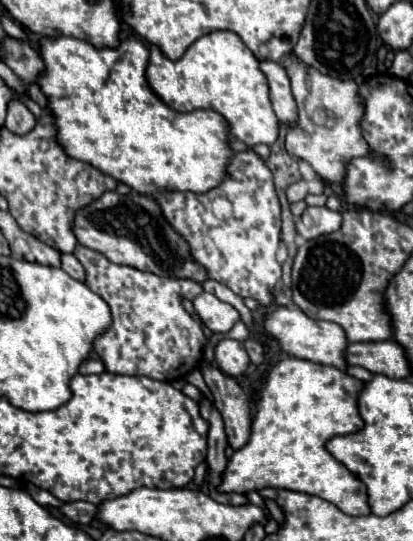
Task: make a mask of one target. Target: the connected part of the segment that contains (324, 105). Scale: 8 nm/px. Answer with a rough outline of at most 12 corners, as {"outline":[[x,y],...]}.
{"outline":[[282,62],[298,106],[286,150],[326,182],[370,156],[354,80]]}

